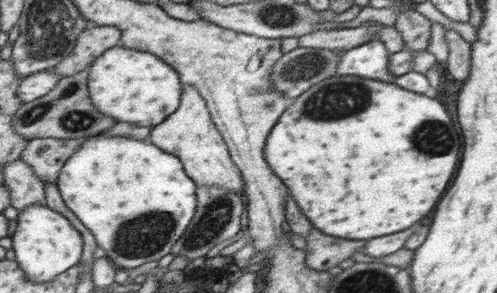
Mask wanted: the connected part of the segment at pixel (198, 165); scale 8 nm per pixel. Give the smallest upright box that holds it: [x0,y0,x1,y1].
[150,86,245,193]

